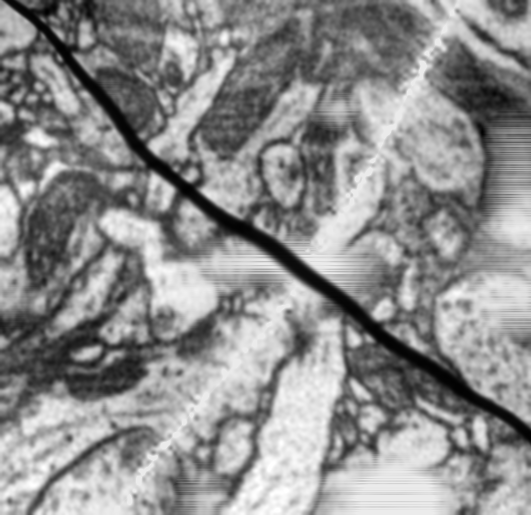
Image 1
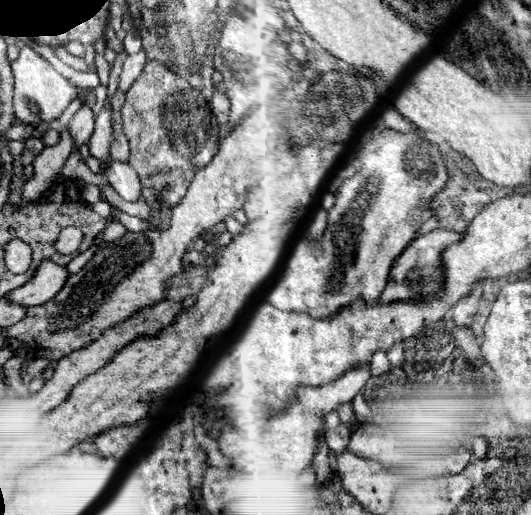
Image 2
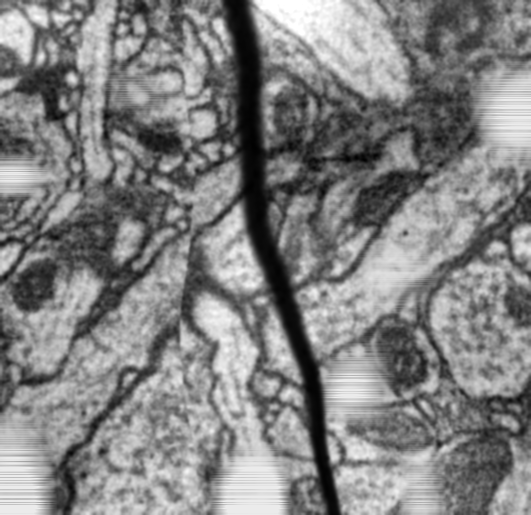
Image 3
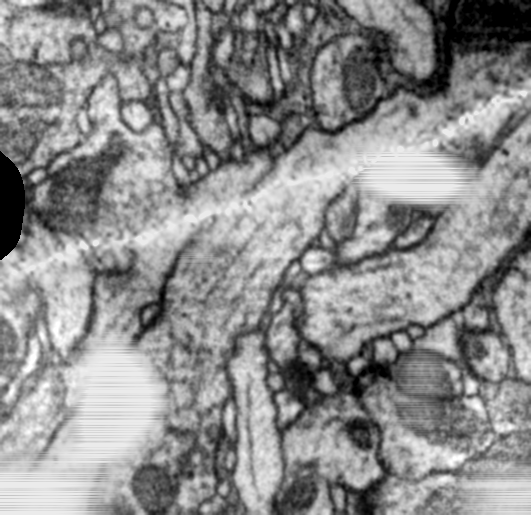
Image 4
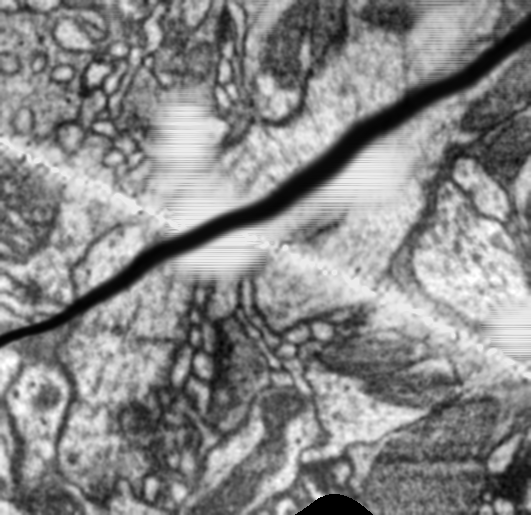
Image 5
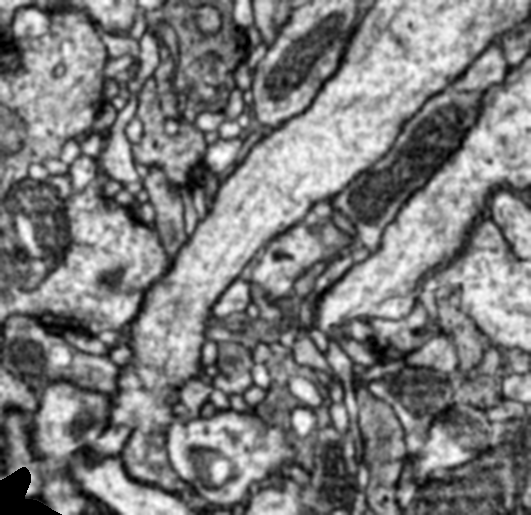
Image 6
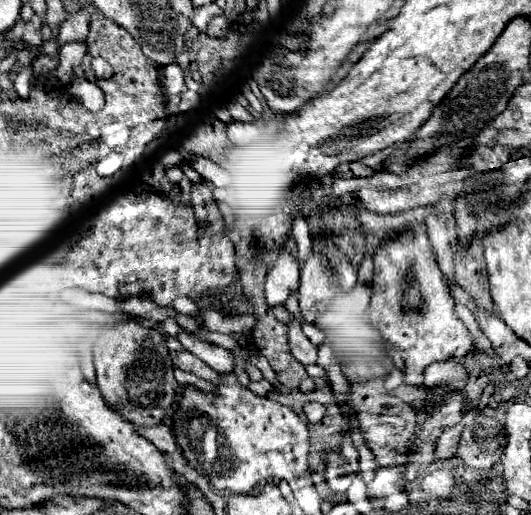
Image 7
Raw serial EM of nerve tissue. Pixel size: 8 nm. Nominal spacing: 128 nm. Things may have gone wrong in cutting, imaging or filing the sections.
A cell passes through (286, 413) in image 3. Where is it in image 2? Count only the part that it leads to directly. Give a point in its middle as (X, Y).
(220, 487)

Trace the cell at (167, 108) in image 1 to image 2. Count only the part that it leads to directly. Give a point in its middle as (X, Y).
(221, 104)

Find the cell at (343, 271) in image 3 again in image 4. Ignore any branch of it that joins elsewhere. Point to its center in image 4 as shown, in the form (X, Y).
(421, 228)

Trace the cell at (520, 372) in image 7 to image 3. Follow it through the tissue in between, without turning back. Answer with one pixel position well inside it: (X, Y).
(403, 353)

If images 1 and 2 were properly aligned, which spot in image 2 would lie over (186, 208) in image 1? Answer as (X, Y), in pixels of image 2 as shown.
(239, 269)

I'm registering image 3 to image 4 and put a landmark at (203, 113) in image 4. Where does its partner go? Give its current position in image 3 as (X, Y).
(198, 128)

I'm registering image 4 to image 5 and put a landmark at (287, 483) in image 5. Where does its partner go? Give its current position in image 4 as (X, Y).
(333, 511)

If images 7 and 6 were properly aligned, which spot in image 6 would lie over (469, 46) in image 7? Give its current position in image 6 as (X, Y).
(455, 48)

